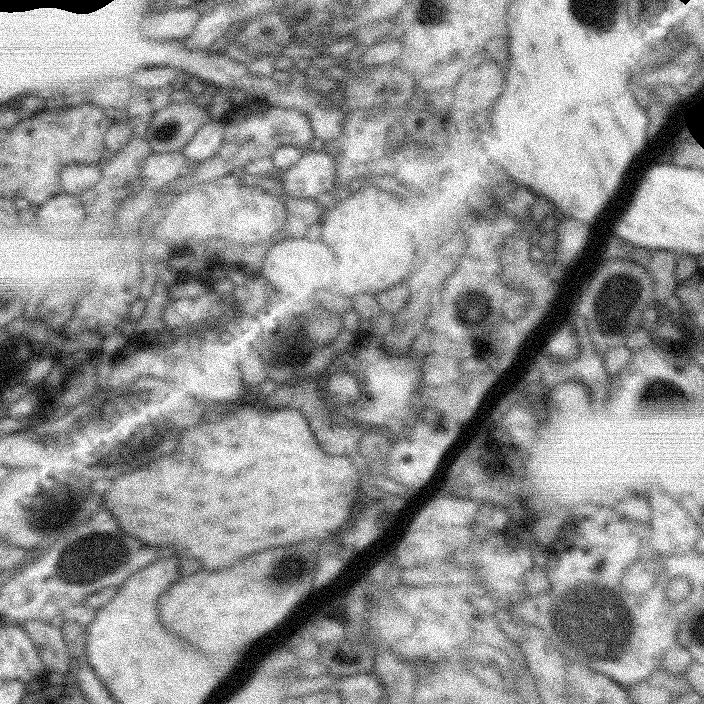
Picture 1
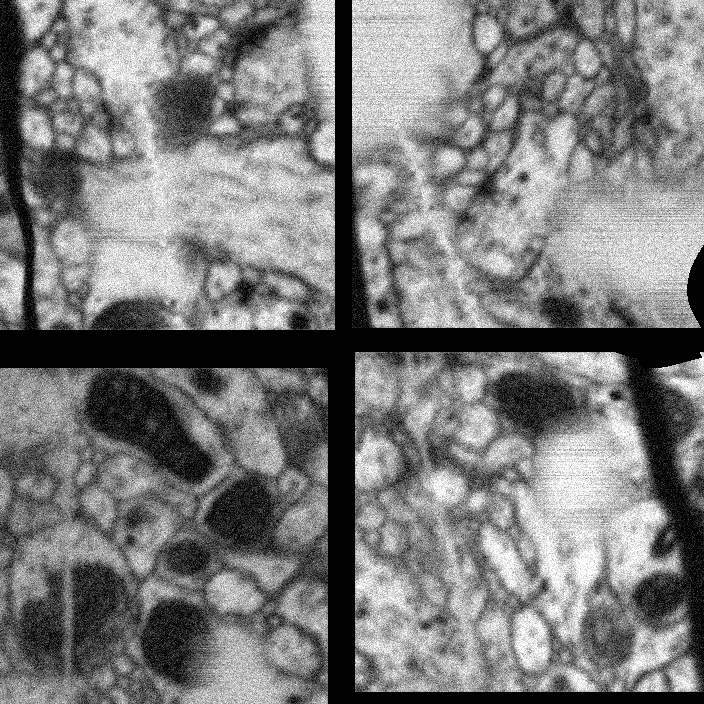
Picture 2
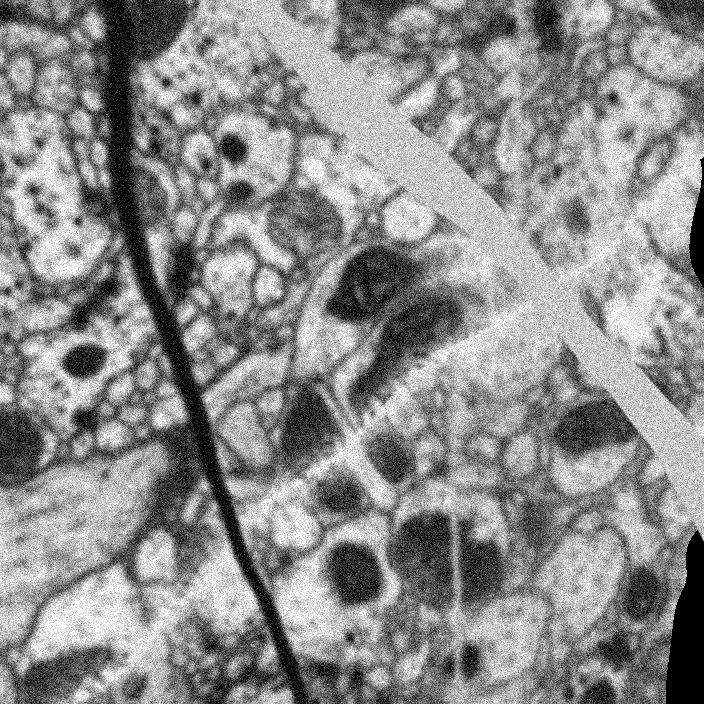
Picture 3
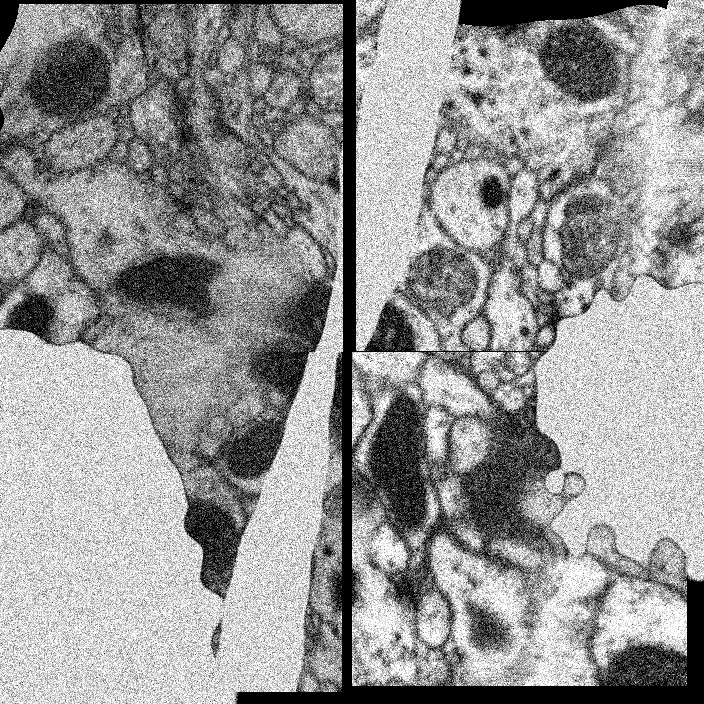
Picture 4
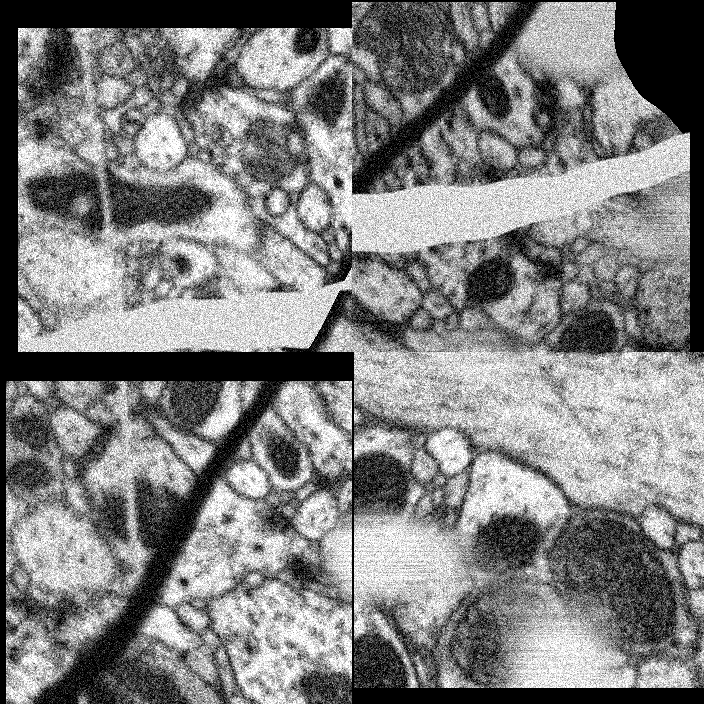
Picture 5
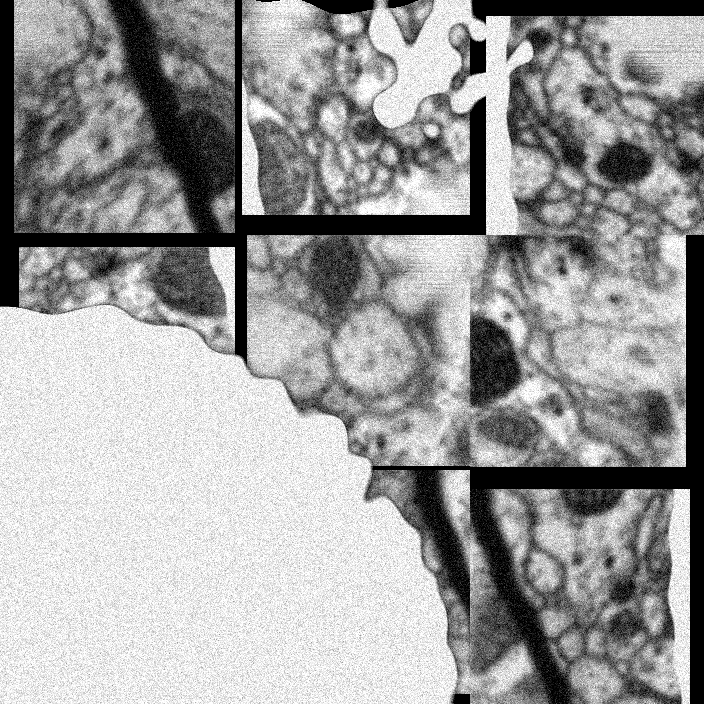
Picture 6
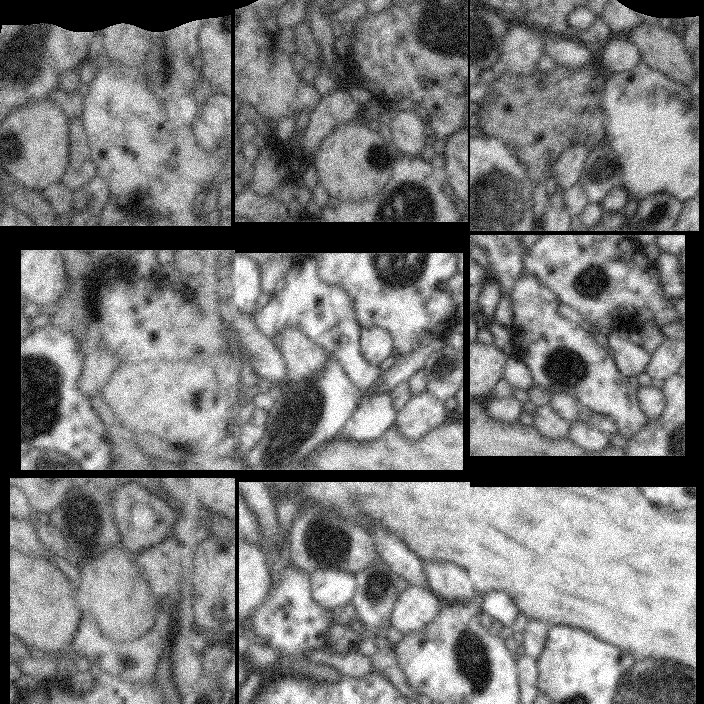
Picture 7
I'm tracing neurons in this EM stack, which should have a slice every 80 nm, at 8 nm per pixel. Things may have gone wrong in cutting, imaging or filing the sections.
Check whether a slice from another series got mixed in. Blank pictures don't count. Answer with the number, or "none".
1

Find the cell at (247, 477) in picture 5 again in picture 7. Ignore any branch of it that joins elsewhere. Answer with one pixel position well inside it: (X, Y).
(334, 588)

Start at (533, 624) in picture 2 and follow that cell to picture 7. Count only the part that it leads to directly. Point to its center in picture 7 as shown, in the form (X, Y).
(239, 280)

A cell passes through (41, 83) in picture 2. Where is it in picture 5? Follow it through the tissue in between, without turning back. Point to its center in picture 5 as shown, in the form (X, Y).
(387, 293)

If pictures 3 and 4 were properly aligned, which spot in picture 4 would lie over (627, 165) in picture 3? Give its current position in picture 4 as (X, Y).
(88, 235)

